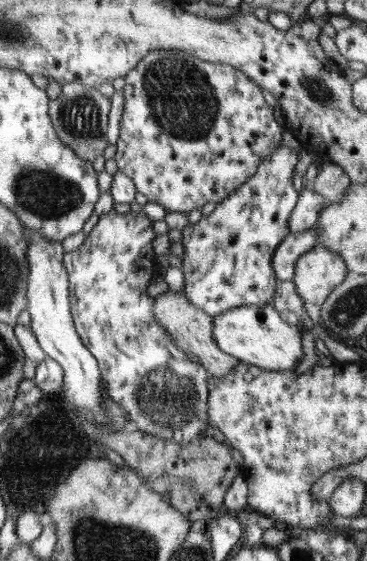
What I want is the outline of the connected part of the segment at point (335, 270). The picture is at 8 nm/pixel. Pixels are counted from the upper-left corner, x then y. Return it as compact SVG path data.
M316 245L296 261L294 287L304 303L304 314L311 322L320 323L320 309L330 293L344 282L348 275L341 255Z

